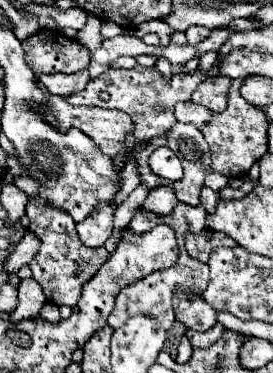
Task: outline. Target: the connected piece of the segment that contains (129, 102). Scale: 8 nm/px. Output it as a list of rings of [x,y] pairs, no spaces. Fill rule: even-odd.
[[[135,66],[131,70],[113,70],[109,68],[105,74],[101,74],[97,80],[91,80],[83,92],[75,92],[75,96],[69,96],[67,100],[73,106],[99,106],[105,109],[119,109],[127,112],[135,124],[135,130],[131,136],[127,136],[127,148],[133,148],[141,140],[151,140],[155,136],[165,136],[171,126],[177,122],[173,116],[173,106],[181,100],[189,100],[193,90],[201,80],[207,76],[219,76],[217,68],[211,68],[207,74],[173,74],[171,82],[165,80],[157,68],[143,68]],[[109,94],[109,96],[103,96]]]

